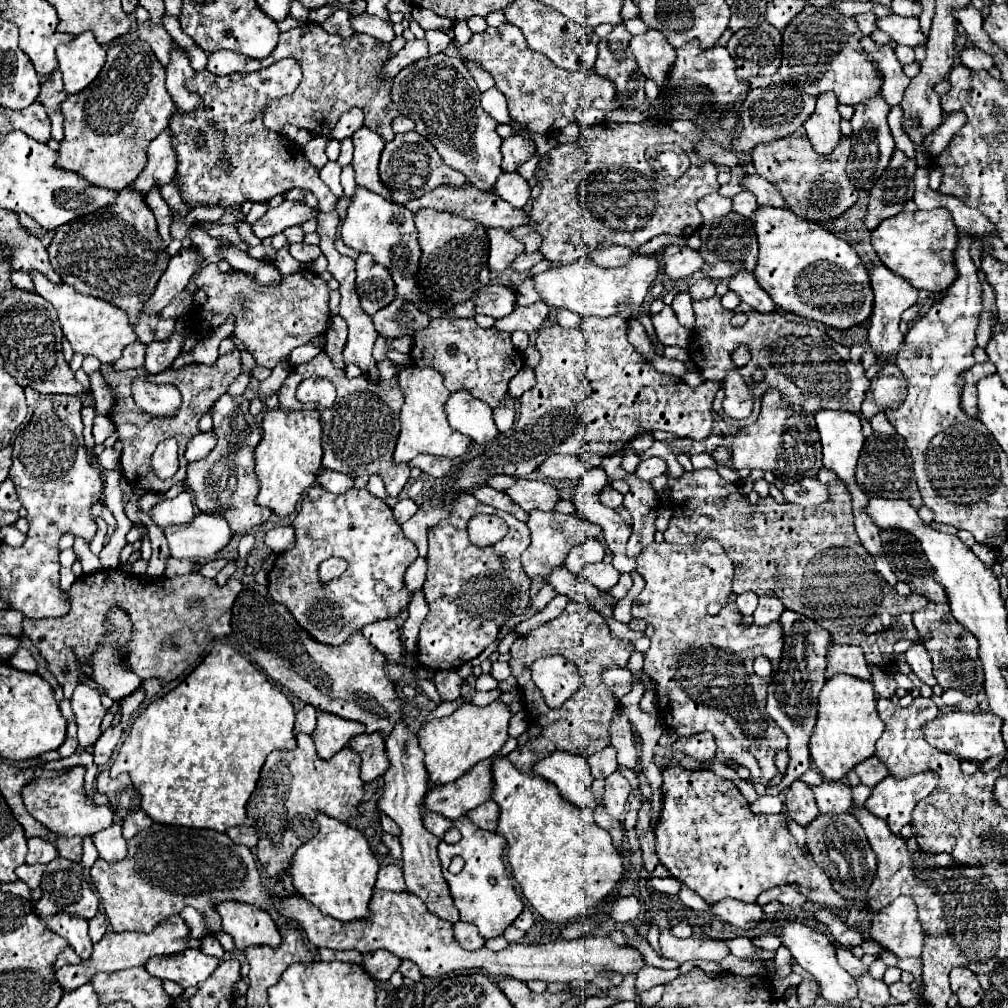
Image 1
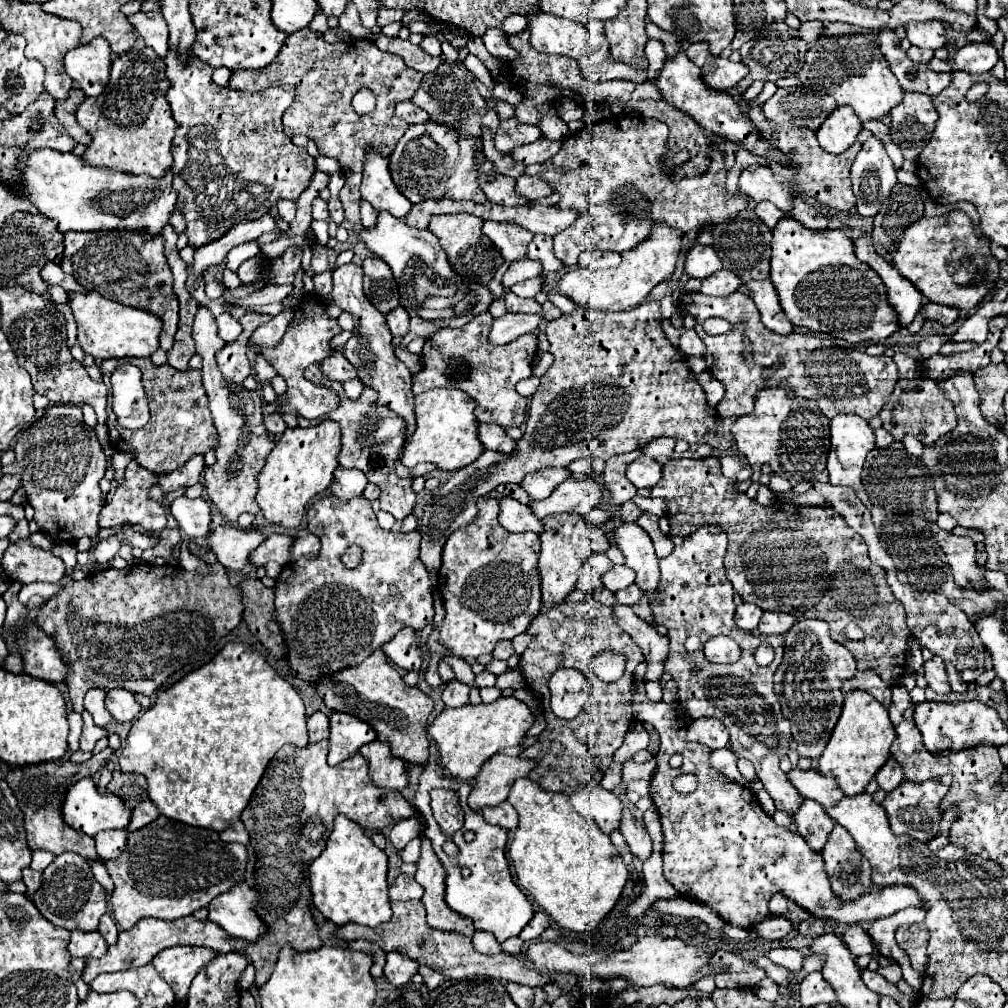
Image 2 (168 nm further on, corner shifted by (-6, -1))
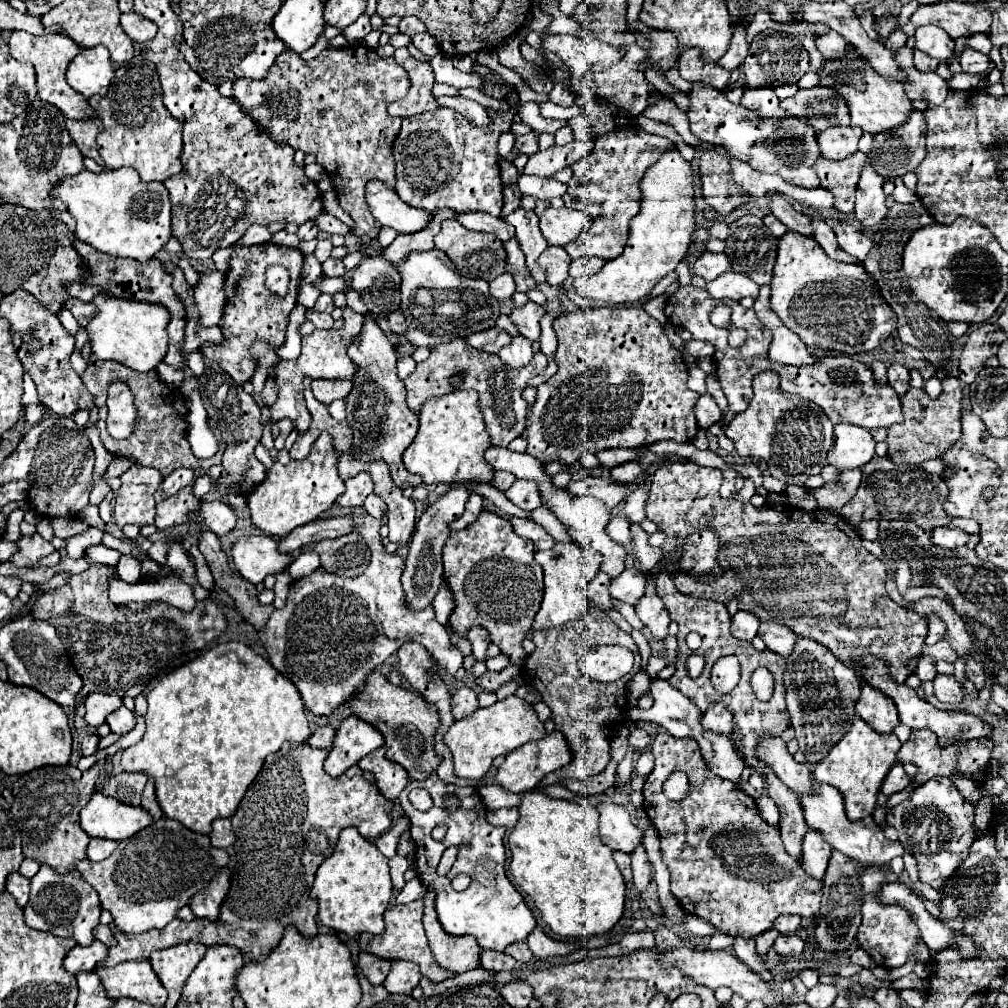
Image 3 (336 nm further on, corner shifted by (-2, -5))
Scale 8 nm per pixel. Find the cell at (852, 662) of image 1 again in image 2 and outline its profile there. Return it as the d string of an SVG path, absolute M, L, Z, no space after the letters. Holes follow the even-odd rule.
M873 669L857 671L855 677L851 677L851 681L843 681L841 691L851 691L851 689L869 691L885 707L889 707L891 703L891 687Z

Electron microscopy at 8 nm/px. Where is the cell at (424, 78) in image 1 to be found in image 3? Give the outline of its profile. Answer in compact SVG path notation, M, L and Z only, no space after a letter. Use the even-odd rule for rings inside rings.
M517 209L515 213L507 215L505 219L507 223L511 223L517 231L517 241L527 257L527 269L529 273L533 275L533 279L541 285L541 283L547 283L547 271L537 263L539 255L549 247L545 237L541 235L541 229L539 229L539 219L535 215L535 211L525 211L525 209Z

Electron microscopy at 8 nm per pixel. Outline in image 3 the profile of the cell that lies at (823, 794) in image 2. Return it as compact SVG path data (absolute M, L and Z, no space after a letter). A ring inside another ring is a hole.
M763 735L759 745L755 747L755 755L759 761L769 765L773 773L795 793L809 793L813 789L811 773L807 765L797 763L793 755L787 751L787 743L781 737Z

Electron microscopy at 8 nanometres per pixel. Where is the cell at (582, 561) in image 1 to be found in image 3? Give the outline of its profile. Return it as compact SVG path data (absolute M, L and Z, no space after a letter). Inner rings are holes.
M599 571L597 577L591 581L591 585L589 585L589 589L587 589L587 599L589 599L595 607L601 607L601 609L611 609L611 607L613 607L613 601L611 601L611 597L609 597L607 585L609 585L609 577L607 577L603 571Z

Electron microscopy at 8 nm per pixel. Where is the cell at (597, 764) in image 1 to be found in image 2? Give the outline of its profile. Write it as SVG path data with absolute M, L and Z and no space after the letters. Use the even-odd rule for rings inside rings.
M637 721L637 723L633 723L631 727L633 727L633 729L627 731L623 745L621 745L621 747L615 751L615 755L613 755L613 761L615 761L615 763L625 763L633 753L645 749L650 743L650 736L647 735L643 723Z

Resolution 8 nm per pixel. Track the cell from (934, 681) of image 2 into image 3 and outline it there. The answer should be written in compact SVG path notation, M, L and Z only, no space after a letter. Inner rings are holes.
M937 675L933 685L935 685L935 697L941 703L957 705L963 701L963 685L955 681L953 675Z

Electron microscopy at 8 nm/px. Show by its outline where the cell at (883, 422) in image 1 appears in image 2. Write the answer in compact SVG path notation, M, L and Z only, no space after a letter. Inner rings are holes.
M903 435L903 445L905 445L905 449L913 455L913 457L921 457L921 441L917 439L917 437L913 437L913 435Z

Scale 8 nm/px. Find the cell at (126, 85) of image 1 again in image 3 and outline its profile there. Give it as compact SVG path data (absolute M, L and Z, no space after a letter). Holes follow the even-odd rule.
M131 59L127 65L117 69L115 81L105 97L95 95L89 99L89 105L99 115L117 115L115 127L105 127L97 135L97 149L105 161L107 169L133 167L137 169L141 181L165 181L181 171L181 151L183 125L171 117L167 107L161 101L163 89L157 77L155 65L147 59Z

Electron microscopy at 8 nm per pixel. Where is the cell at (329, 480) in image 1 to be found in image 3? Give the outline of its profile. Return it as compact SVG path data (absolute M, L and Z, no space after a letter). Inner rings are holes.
M359 473L357 477L351 477L345 481L345 493L337 499L337 505L341 507L361 507L367 495L373 491L373 481L367 473Z

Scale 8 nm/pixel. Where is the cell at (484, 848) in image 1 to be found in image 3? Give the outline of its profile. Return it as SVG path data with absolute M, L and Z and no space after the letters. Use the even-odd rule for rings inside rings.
M433 773L425 781L409 781L409 785L399 795L399 803L401 803L403 811L407 813L407 817L411 819L411 837L417 845L417 849L415 849L417 873L419 873L419 879L425 885L431 885L435 891L435 911L437 911L437 919L439 919L441 927L455 937L473 935L479 941L481 949L491 949L491 951L505 951L507 945L525 941L531 935L531 931L535 929L537 921L535 921L531 909L525 905L521 893L511 885L511 881L505 875L505 859L507 859L505 845L503 845L505 829L493 827L487 823L485 805L481 801L477 789L447 785ZM413 787L423 787L431 793L433 803L435 803L433 809L423 813L411 805L407 795ZM447 795L455 795L459 799L459 807L453 813L447 811L447 807L445 807ZM441 823L445 823L449 829L447 829L447 835L443 837L443 841L435 841L431 837L431 829ZM451 845L459 847L457 861L453 863L451 871L447 873L447 879L437 879L437 863L439 863L443 851ZM457 873L467 873L471 877L471 887L467 887L463 893L457 893L451 887L451 879Z

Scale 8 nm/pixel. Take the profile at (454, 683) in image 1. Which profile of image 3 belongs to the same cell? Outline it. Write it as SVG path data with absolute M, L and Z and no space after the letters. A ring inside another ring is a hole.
M461 687L457 689L457 693L453 695L453 715L455 719L463 719L467 715L471 715L479 703L477 703L477 693L473 689L467 689L467 687Z

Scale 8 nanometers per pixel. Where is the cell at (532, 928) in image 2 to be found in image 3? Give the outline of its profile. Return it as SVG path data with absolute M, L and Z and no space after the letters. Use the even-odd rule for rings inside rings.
M535 927L533 929L533 933L527 937L527 945L531 947L533 955L535 957L541 957L541 959L571 955L573 951L579 949L575 943L563 943L563 941L555 941L555 939L547 937L541 927Z

